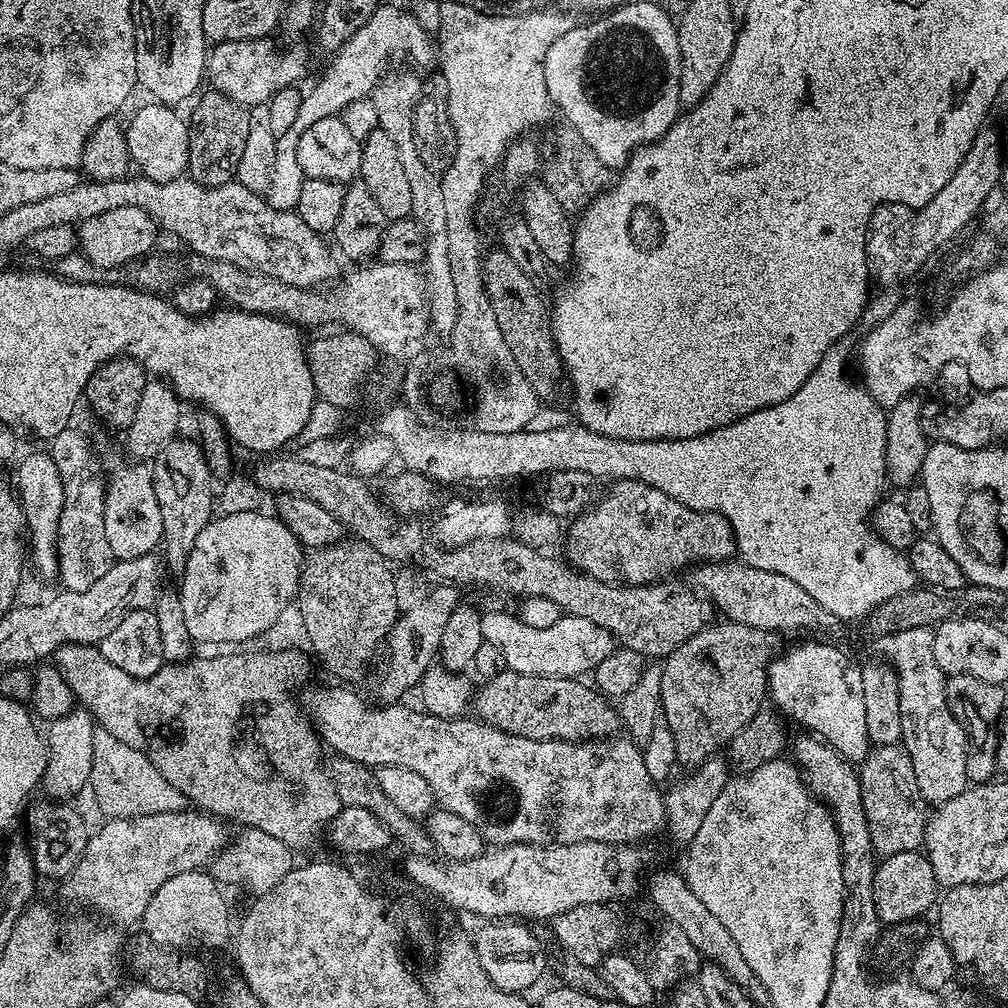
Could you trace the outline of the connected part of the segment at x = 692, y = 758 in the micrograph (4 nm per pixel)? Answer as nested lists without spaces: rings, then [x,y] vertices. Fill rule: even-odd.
[[[713,622],[694,638],[682,642],[663,661],[661,672],[660,707],[663,723],[672,732],[676,758],[681,765],[699,766],[713,759],[720,747],[728,746],[766,704],[768,696],[768,665],[777,655],[777,633],[758,630],[754,626],[742,626],[731,622]]]

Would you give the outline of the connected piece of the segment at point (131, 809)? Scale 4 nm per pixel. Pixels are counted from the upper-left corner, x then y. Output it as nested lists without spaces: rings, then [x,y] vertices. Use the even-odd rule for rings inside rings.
[[[97,727],[94,734],[94,758],[92,759],[91,791],[96,791],[96,800],[108,818],[135,818],[150,816],[153,812],[179,812],[189,807],[187,796],[176,792],[162,774],[134,746],[126,746],[126,742],[118,742],[114,734],[106,734],[106,730]]]

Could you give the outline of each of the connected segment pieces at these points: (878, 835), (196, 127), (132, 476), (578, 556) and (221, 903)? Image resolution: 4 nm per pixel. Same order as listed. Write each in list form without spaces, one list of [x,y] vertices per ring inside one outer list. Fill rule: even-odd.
[[[900,744],[873,747],[868,757],[859,761],[858,775],[873,853],[885,857],[917,851],[924,842],[926,801],[918,790],[914,766],[907,752]]]
[[[213,88],[203,91],[192,106],[192,120],[188,129],[187,175],[207,188],[233,183],[238,161],[246,147],[246,137],[254,127],[253,113],[244,105],[234,102],[234,98]]]
[[[116,468],[112,472],[111,469],[104,494],[104,521],[106,542],[110,542],[116,560],[129,560],[157,551],[162,540],[162,510],[158,510],[158,498],[154,498],[151,471]]]
[[[617,480],[609,488],[612,489],[601,500],[599,497],[587,512],[581,512],[566,528],[567,559],[586,575],[635,586],[659,581],[667,577],[664,576],[667,572],[676,572],[679,568],[728,562],[737,555],[736,531],[720,512],[690,510],[690,506],[682,506],[682,502],[670,498],[670,494],[662,494],[662,490],[641,480]]]
[[[211,871],[183,872],[174,874],[150,898],[142,921],[143,935],[173,950],[200,950],[196,948],[220,948],[229,943],[228,904],[224,901],[224,892]]]

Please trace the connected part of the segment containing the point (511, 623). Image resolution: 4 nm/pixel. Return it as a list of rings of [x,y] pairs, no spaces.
[[[484,612],[481,615],[483,643],[498,646],[505,665],[511,671],[530,676],[550,678],[583,677],[583,672],[591,673],[606,658],[615,652],[618,644],[606,629],[590,622],[588,618],[561,615],[560,620],[546,629],[528,626],[519,615],[510,616],[506,612]]]

